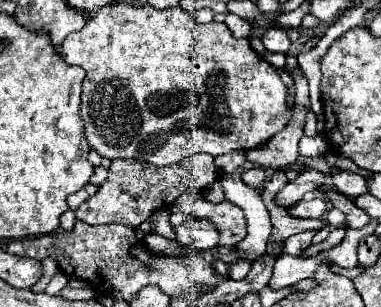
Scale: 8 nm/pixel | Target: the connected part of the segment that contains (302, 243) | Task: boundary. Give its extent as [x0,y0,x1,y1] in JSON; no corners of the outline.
[283,230,316,255]

